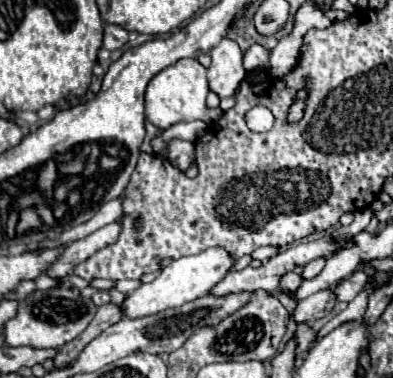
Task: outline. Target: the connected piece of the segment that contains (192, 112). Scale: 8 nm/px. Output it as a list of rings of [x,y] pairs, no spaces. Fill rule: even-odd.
[[[180,59],[178,63],[166,67],[160,71],[145,91],[145,117],[150,123],[154,123],[158,129],[168,129],[174,123],[180,121],[204,121],[214,123],[222,115],[220,109],[208,109],[206,107],[206,95],[208,95],[208,79],[206,69],[196,59]]]

